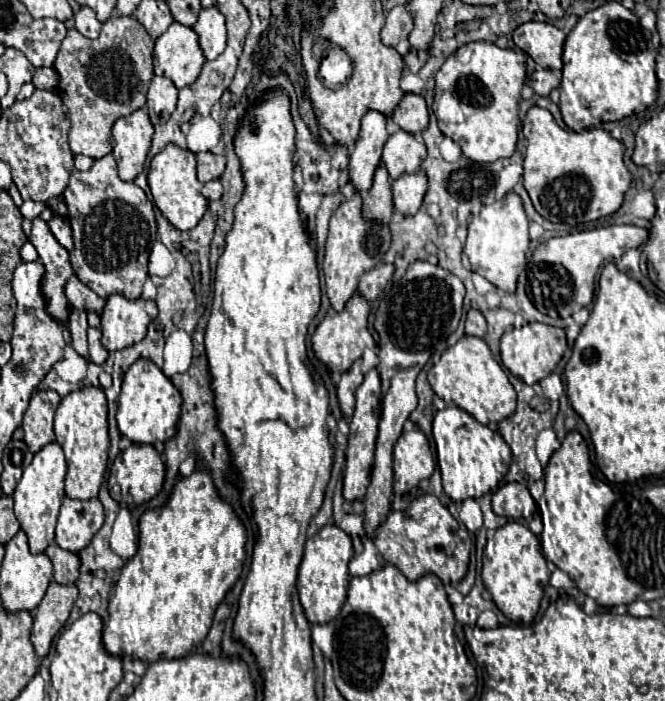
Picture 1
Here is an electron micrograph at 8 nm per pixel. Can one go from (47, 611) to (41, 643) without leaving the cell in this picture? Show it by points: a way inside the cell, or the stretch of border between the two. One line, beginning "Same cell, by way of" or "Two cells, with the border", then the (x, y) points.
Same cell, by way of (46, 627)

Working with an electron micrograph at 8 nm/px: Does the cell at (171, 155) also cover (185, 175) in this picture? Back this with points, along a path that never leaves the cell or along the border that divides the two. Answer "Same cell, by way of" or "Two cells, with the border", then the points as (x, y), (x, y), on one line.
Same cell, by way of (182, 175)

